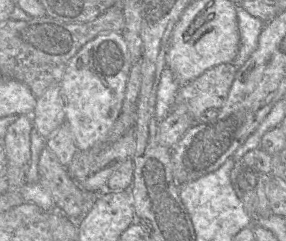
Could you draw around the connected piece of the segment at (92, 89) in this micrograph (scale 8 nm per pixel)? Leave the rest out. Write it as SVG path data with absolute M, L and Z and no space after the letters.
M108 32L108 33L103 33L96 36L95 38L93 38L92 40L84 44L80 48L80 50L68 62L65 68L62 80L60 82L60 87L61 87L62 95L64 97L64 102L65 102L65 123L67 123L67 125L69 126L71 130L74 143L78 151L87 151L91 149L98 143L104 141L106 137L110 134L117 118L119 117L122 111L122 104L125 97L126 85L129 78L131 67L132 67L132 62L130 59L130 53L126 45L126 42L120 32Z

